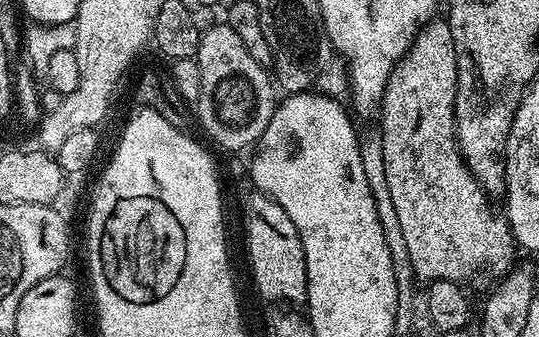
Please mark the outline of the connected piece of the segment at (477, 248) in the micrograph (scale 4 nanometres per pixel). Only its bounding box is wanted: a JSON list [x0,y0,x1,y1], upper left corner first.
[382,17,516,285]

